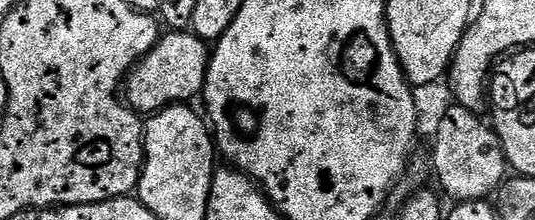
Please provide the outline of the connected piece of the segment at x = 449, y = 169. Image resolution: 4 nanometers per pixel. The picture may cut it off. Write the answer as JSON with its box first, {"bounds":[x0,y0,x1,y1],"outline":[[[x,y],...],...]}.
{"bounds":[433,104,507,203],"outline":[[[450,104],[445,115],[437,122],[437,139],[433,142],[436,185],[442,191],[445,189],[453,197],[454,203],[488,199],[507,177],[505,153],[497,138],[497,131],[481,116],[476,110]]]}

